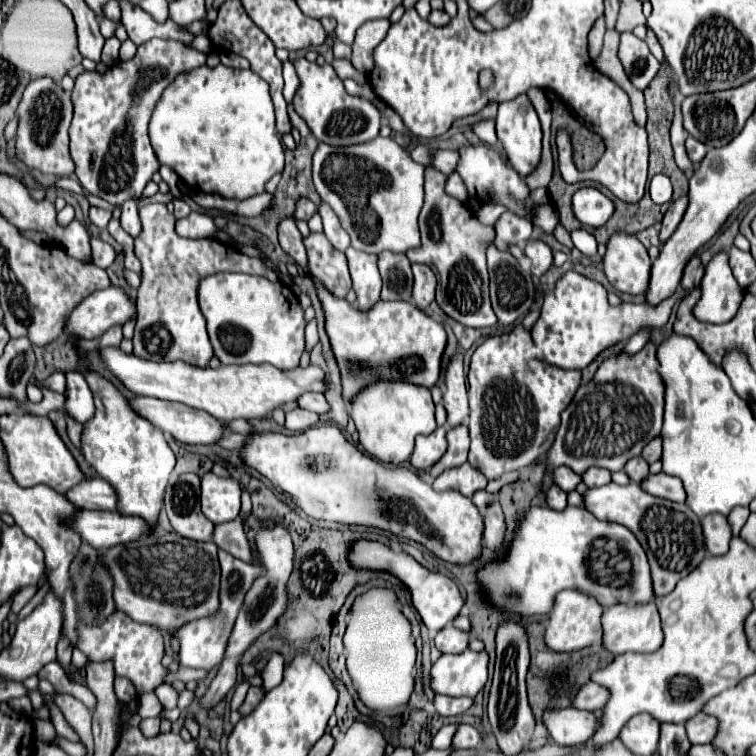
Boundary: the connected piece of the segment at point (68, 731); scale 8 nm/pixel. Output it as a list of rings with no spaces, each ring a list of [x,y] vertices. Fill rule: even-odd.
[[[49,702],[47,707],[50,713],[50,720],[54,725],[56,733],[72,742],[78,742],[80,740],[78,734],[76,734],[73,728],[66,722],[63,714],[55,703]]]

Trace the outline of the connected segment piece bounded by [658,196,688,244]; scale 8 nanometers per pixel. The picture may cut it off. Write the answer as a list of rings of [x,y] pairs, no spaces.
[[[680,198],[680,200],[674,200],[668,208],[668,212],[664,214],[664,220],[662,220],[662,228],[660,228],[660,244],[664,244],[676,230],[676,226],[680,224],[684,212],[686,212],[686,206],[688,206],[688,198]]]

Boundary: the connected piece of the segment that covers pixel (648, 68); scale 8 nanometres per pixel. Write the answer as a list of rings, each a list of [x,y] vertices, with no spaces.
[[[624,32],[620,36],[618,58],[632,84],[640,90],[644,90],[660,70],[660,62],[652,56],[648,44],[632,32]]]

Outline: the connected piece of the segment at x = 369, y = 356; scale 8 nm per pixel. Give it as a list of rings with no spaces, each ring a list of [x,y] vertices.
[[[318,284],[318,294],[326,312],[326,332],[330,336],[332,342],[332,350],[336,354],[340,372],[342,372],[342,386],[344,386],[344,400],[350,400],[354,396],[354,392],[358,392],[360,388],[376,382],[376,380],[404,380],[404,382],[412,382],[412,384],[420,384],[426,388],[432,388],[442,372],[442,356],[446,350],[446,332],[444,328],[432,320],[426,312],[418,310],[412,302],[380,302],[376,304],[376,308],[368,310],[368,312],[360,312],[356,308],[352,308],[346,300],[340,300],[332,294],[328,294],[328,290],[324,290]]]

